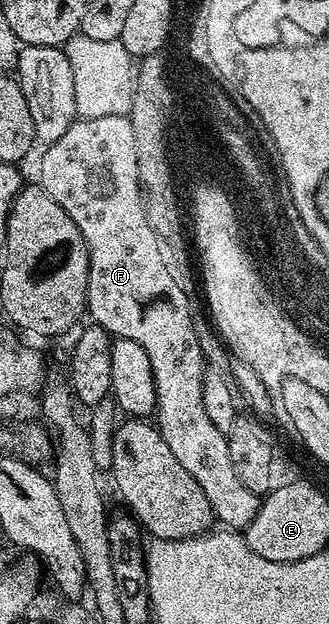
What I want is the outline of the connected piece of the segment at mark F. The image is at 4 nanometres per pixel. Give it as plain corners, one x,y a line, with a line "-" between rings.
118,115
117,117
93,117
92,119
76,118
75,122
69,125
69,129
65,129
62,137
57,137
57,141
46,144
44,151
47,152
39,159
38,182
47,190
49,197
53,197
53,201
57,201
57,205
61,205
61,209
65,209
65,213
69,213
69,217
73,217
77,229
81,229
81,237
85,237
85,245
91,254
89,257
89,285
87,286
86,310
89,319
91,315
90,322
94,326
108,331
115,339
137,341
137,345
141,345
141,349
145,349
145,353
149,357
149,365
153,369
153,381
155,382
154,418
157,420
161,437
165,437
165,445
169,445
169,450
173,452
173,457
177,457
177,461
181,461
181,466
192,475
193,481
197,481
197,485
201,485
201,489
204,491
205,497
209,500
209,505
213,509
216,520
224,528
242,532
251,524
253,517
257,517
261,499
258,494
250,492
245,487
244,482
241,481
241,478
238,477
237,470
234,469
233,460
230,457
228,436
221,429
217,429
217,425
213,425
213,421
209,421
209,416
205,414
205,404
203,404
201,398
205,360
201,353
201,341
197,341
197,329
193,325
193,308
191,308
190,301
187,300
186,293
183,292
182,285
175,280
175,275
171,272
170,265
163,260
164,244
158,243
153,231
149,229
149,221
145,217
143,192
139,190
139,174
137,173
137,141
133,141
133,125
130,118
125,115

